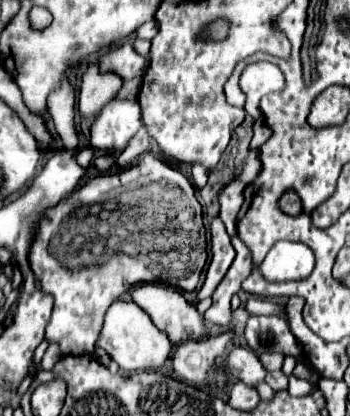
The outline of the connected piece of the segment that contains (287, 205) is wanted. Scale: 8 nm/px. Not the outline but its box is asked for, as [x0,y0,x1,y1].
[280,192,302,216]

